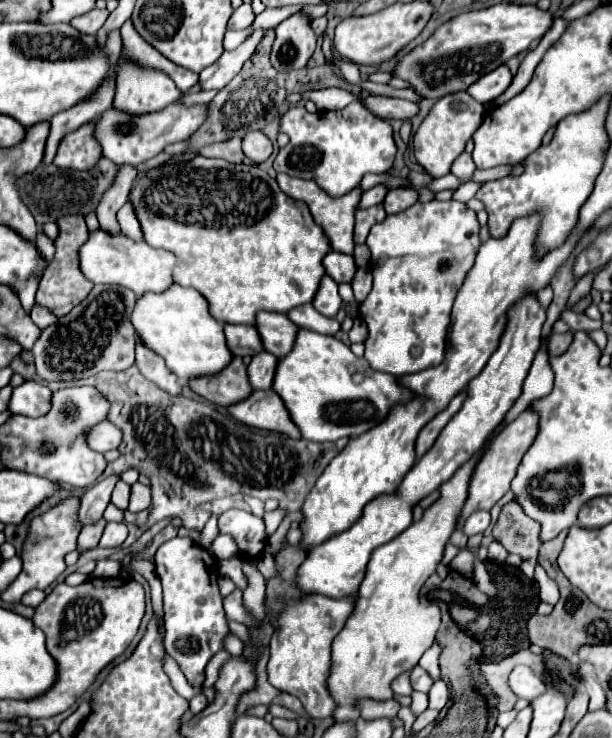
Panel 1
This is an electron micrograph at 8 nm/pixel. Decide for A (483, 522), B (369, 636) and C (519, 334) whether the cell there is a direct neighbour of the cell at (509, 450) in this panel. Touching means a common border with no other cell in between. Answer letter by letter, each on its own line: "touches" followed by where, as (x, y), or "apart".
A: touches (472, 513)
B: touches (466, 492)
C: touches (487, 442)

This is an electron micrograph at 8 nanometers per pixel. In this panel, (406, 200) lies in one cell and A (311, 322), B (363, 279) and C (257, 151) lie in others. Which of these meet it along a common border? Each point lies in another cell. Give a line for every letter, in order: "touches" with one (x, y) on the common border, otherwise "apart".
A: apart
B: apart
C: apart

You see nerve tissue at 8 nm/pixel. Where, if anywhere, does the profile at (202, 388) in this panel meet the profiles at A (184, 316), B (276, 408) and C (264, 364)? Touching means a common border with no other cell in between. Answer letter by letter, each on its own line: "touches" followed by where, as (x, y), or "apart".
A: touches (212, 375)
B: touches (241, 400)
C: touches (248, 378)

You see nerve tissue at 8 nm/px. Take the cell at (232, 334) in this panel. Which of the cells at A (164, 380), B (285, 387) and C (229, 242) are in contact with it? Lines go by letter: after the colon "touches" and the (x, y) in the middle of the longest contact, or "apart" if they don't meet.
A: apart
B: apart
C: touches (239, 324)

